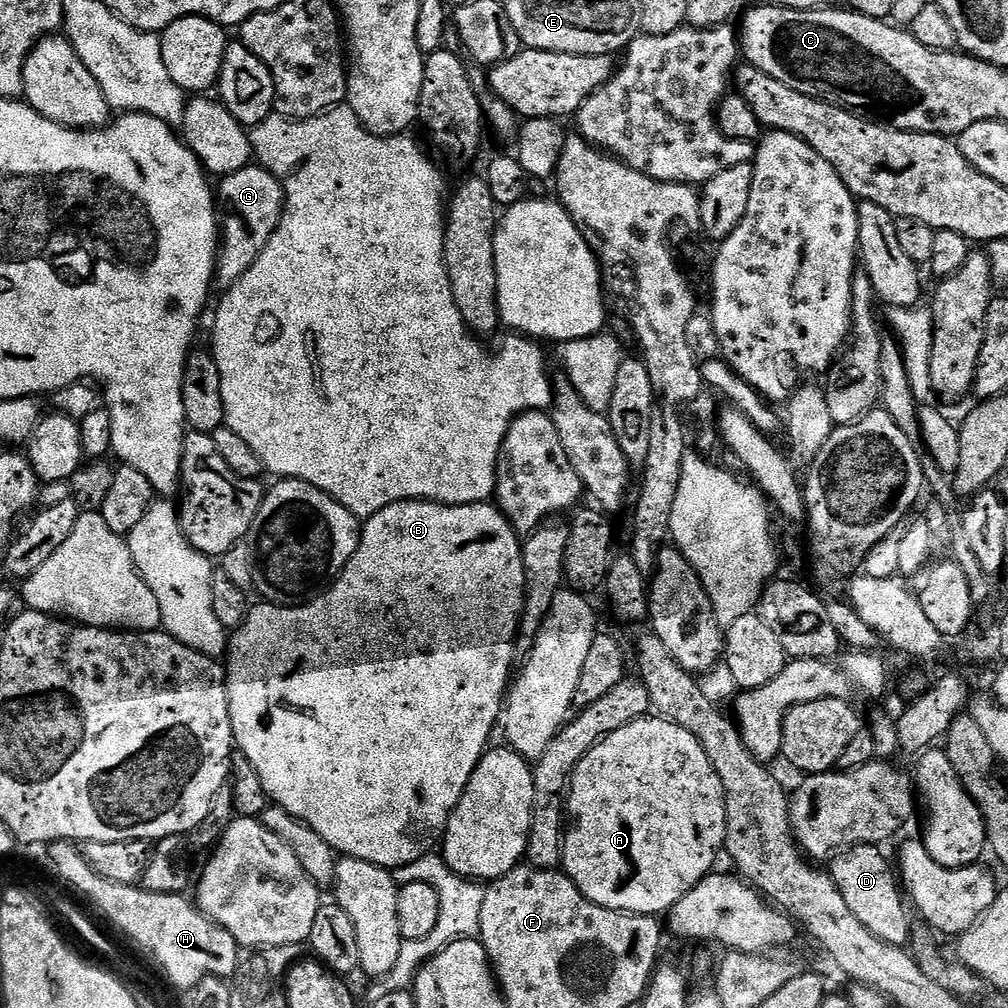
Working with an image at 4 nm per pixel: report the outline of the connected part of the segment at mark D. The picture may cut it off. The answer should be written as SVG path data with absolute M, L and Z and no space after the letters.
M853 844L845 847L831 857L830 875L858 922L862 922L878 938L904 946L909 943L910 933L913 931L912 924L908 921L909 909L893 865L891 868L887 858L879 851L881 849L874 844Z

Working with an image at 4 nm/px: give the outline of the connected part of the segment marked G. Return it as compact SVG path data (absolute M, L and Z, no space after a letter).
M253 162L247 168L232 172L218 184L218 200L222 205L222 239L218 244L218 259L214 284L226 290L262 254L266 242L284 213L284 185L281 177L270 168Z

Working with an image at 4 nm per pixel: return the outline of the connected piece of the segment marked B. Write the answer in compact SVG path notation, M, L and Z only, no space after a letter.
M405 498L405 499L403 499L403 500L398 500L398 501L396 501L396 503L394 503L394 504L388 504L388 505L387 505L387 506L385 506L385 508L383 508L383 509L382 509L382 510L378 510L378 511L377 511L377 512L375 512L375 513L374 513L374 514L373 514L373 516L370 516L370 517L367 517L367 519L365 519L365 520L364 520L364 521L363 521L363 524L362 524L362 531L361 531L361 532L360 532L360 533L359 533L359 536L358 536L358 539L357 539L357 541L356 541L356 543L355 543L355 545L354 545L354 547L353 547L353 548L352 548L352 549L351 549L351 552L352 552L352 551L353 551L353 552L352 552L352 557L350 557L350 556L351 556L351 552L350 552L350 555L349 555L349 556L348 556L348 557L347 557L347 559L345 559L345 560L344 560L344 561L343 561L343 563L344 563L344 562L345 562L345 564L344 564L344 569L342 569L342 570L341 570L341 572L340 572L340 573L338 573L338 572L339 572L339 571L337 571L337 572L336 572L336 573L335 573L335 576L336 576L336 575L337 575L337 576L336 576L336 581L334 581L334 582L333 582L333 584L332 584L332 585L330 585L330 586L329 586L329 588L328 588L328 589L326 589L326 590L325 590L325 592L324 592L324 593L322 593L322 594L321 594L321 596L316 596L316 597L314 597L314 598L313 598L313 600L308 600L308 601L306 601L306 602L305 602L305 604L260 604L260 605L258 605L258 606L257 606L257 608L256 608L256 605L255 605L255 606L252 606L252 607L249 607L249 609L248 609L248 611L247 611L247 613L246 613L246 615L245 615L245 617L244 617L244 619L243 619L243 620L241 620L241 622L240 622L240 626L239 626L239 628L237 628L237 629L235 629L235 631L233 631L233 632L232 632L232 633L231 633L231 636L230 636L230 643L229 643L229 644L228 644L228 645L227 645L227 648L226 648L226 679L227 679L227 682L228 682L228 705L229 705L229 706L230 706L230 722L231 722L231 723L232 723L232 735L233 735L233 737L234 737L234 744L235 744L235 747L236 747L236 748L237 748L237 749L239 749L239 751L242 751L242 752L244 752L244 753L245 753L245 754L246 754L246 758L250 758L250 762L251 762L251 763L252 763L252 765L253 765L253 766L254 766L254 770L255 770L255 771L256 771L256 772L257 772L257 774L258 774L258 775L259 775L259 776L260 776L260 781L261 781L261 782L262 782L262 786L263 786L263 787L264 787L264 791L265 791L265 793L267 793L267 795L268 795L268 796L269 796L269 797L271 797L271 799L272 799L272 796L273 796L273 798L274 798L274 799L276 799L276 800L277 800L277 802L278 802L278 803L280 803L280 804L281 804L281 806L282 806L282 807L284 807L284 808L285 808L285 810L286 810L286 811L288 811L288 812L290 812L290 813L291 813L291 814L292 814L292 815L294 815L294 816L298 816L298 817L299 817L299 818L300 818L300 819L302 819L302 820L306 820L306 821L302 821L302 822L305 822L305 823L306 823L306 824L307 824L307 825L308 825L308 826L309 826L309 827L311 827L311 828L313 828L313 829L314 829L314 830L315 830L315 831L316 831L316 832L317 832L317 833L318 833L318 834L320 834L320 835L321 835L321 836L322 836L322 838L324 838L324 839L325 839L325 840L326 840L326 842L328 842L328 843L329 843L329 845L330 845L330 846L331 846L331 847L332 847L332 849L335 849L335 851L336 851L336 852L337 852L337 853L340 853L340 854L343 854L343 855L344 855L344 856L357 856L357 857L359 857L359 858L360 858L360 859L366 859L366 860L368 860L368 861L370 861L370 863L376 863L376 864L380 864L380 865L381 865L381 867L383 867L383 868L387 868L387 869L389 869L389 870L393 870L393 869L395 869L395 868L398 868L398 867L402 867L402 866L404 866L404 865L406 865L406 864L408 864L408 863L414 863L414 861L416 861L416 860L422 860L422 859L424 859L424 856L425 856L425 855L427 855L427 854L428 854L428 853L431 853L431 852L432 852L432 851L433 851L433 849L435 849L435 848L436 848L436 847L437 847L437 844L438 844L438 841L439 841L439 840L440 840L440 839L441 839L441 837L443 837L443 834L444 834L444 832L445 832L445 830L447 830L447 829L448 829L448 819L449 819L449 818L450 818L450 817L451 817L451 816L452 816L452 812L453 812L453 810L454 810L454 809L456 809L456 807L457 807L457 806L458 806L458 802L459 802L459 801L460 801L460 799L461 799L461 798L462 798L462 794L463 794L463 793L464 793L464 791L465 791L465 790L466 790L466 786L467 786L467 785L468 785L468 783L469 783L469 782L470 782L470 778L471 778L471 777L472 777L472 775L473 775L473 774L474 774L474 770L475 770L475 769L476 769L476 767L477 767L477 766L478 766L478 762L479 762L479 761L480 761L480 759L481 759L481 758L483 758L483 756L484 756L484 754L485 754L485 751L486 751L486 749L487 749L487 748L488 748L488 747L489 747L489 744L490 744L490 741L488 741L488 739L490 739L490 738L491 738L491 736L492 736L492 731L494 731L494 730L495 730L495 728L496 728L496 731L497 731L497 728L498 728L498 721L499 721L499 720L500 720L500 719L501 719L501 716L502 716L502 713L503 713L503 711L504 711L504 705L505 705L505 703L506 703L506 693L507 693L507 692L508 692L508 691L509 691L509 688L510 688L510 681L511 681L511 680L512 680L512 679L513 679L513 676L514 676L514 668L513 668L513 672L512 672L512 663L514 663L514 662L515 662L515 660L516 660L516 640L517 640L517 641L518 641L518 633L519 633L519 630L520 630L520 616L521 616L521 615L522 615L522 614L523 614L523 608L524 608L524 599L525 599L525 592L526 592L526 591L527 591L527 589L528 589L528 584L527 584L527 574L526 574L526 570L525 570L525 569L524 569L524 566L523 566L523 550L522 550L522 540L521 540L521 537L520 537L520 538L518 538L518 537L516 537L516 535L518 535L518 532L517 532L517 529L516 529L516 528L515 528L515 527L514 527L514 525L513 525L513 523L512 523L512 521L511 521L511 520L509 520L509 519L508 519L508 517L507 517L507 515L505 515L505 513L504 513L504 512L503 512L503 511L501 511L501 509L500 509L500 508L499 508L499 507L497 507L497 505L496 505L496 504L495 504L495 503L492 503L492 502L481 502L481 503L478 503L478 504L441 504L441 503L440 503L440 501L439 501L439 500L425 500L425 499L423 499L423 498Z

